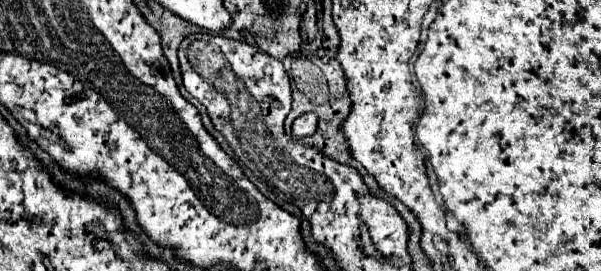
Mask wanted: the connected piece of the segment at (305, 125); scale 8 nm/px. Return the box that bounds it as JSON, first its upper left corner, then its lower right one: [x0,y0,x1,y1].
[293,112,317,138]

